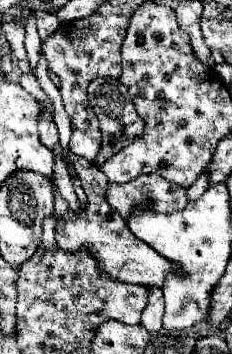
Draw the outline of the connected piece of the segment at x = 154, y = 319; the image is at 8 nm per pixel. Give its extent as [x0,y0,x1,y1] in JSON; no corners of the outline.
[141,288,163,334]

